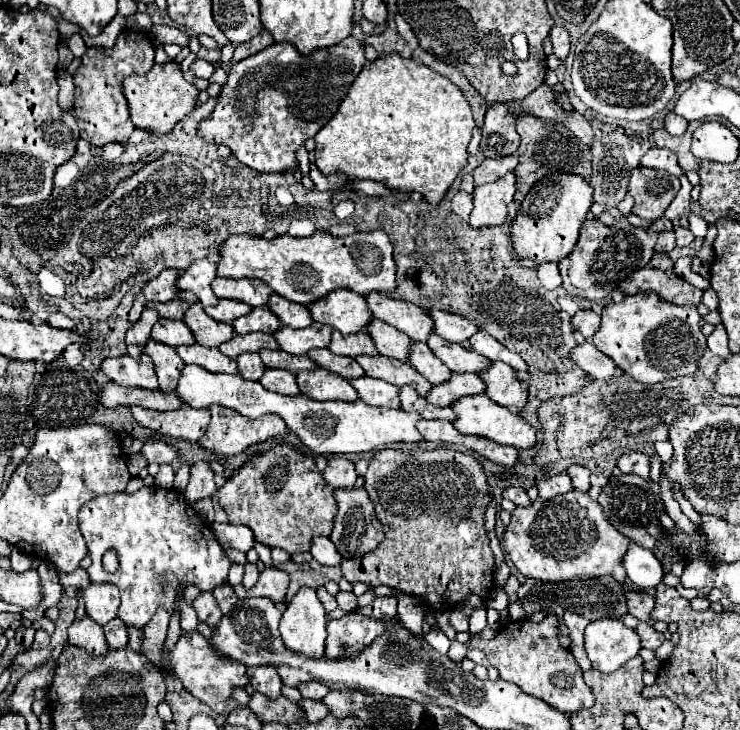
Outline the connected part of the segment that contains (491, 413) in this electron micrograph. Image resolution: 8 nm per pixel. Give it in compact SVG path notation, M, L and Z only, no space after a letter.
M477 394L477 396L467 396L461 398L453 404L453 410L457 414L457 420L453 422L453 426L461 432L461 434L469 434L469 436L481 436L481 438L489 438L497 444L507 444L507 446L515 446L515 448L533 448L537 444L537 430L523 420L523 416L519 412L513 412L505 406L495 404L487 394Z

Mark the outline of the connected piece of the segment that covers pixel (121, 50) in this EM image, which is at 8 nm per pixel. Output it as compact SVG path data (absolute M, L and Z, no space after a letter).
M123 30L111 50L97 50L87 48L83 54L83 62L77 68L73 82L75 82L75 116L81 122L87 138L95 146L105 146L109 142L125 142L131 132L135 130L129 112L127 100L123 98L123 80L131 74L145 74L153 68L155 46L149 40L147 32L137 30Z

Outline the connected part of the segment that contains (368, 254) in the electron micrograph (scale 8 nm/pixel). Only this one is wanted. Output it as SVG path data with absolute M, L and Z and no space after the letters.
M317 230L309 238L293 238L289 234L275 236L273 240L253 238L249 234L237 234L229 236L227 242L221 246L221 262L217 264L217 274L221 278L259 278L265 280L279 296L299 302L299 304L311 304L313 300L321 300L321 296L327 296L333 290L347 288L361 296L367 296L371 292L391 292L395 282L395 260L393 260L393 246L385 232L373 230L373 232L355 232L351 236L331 236L327 232Z

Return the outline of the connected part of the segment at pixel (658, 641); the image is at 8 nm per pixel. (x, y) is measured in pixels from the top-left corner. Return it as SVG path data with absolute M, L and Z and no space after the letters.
M641 622L635 632L641 636L641 646L643 646L643 648L657 650L657 648L663 644L663 640L665 640L665 636L663 636L661 632L657 632L657 630L655 630L651 624L647 624L647 622Z

